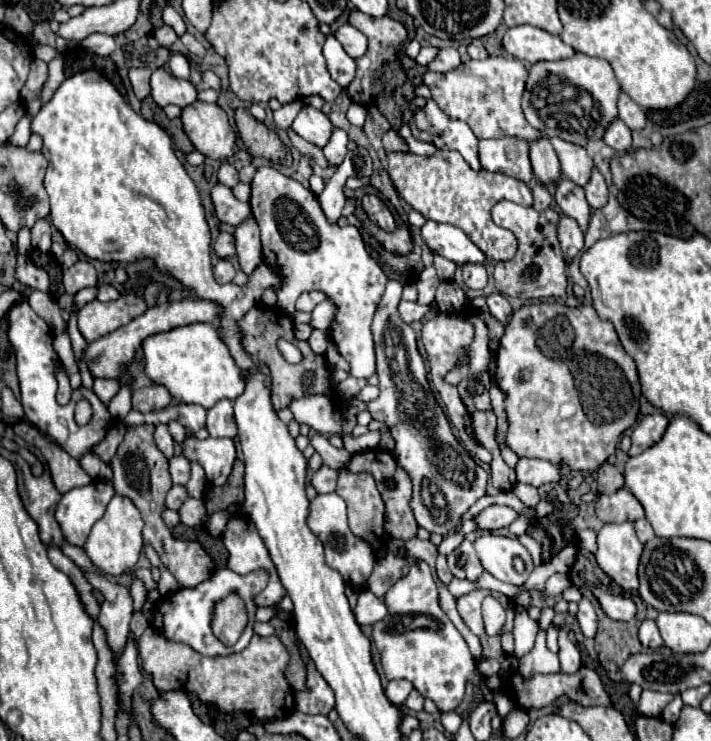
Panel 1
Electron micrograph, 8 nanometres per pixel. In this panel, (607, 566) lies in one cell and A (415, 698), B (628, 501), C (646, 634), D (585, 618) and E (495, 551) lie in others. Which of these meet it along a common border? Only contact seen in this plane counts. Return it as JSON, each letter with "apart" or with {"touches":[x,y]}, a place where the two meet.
{"A":"apart","B":{"touches":[619,522]},"C":"apart","D":"apart","E":"apart"}

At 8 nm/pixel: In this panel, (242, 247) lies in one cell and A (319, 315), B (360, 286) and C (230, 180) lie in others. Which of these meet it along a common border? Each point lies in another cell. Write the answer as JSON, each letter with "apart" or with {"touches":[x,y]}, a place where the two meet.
{"A":"apart","B":{"touches":[259,235]},"C":"apart"}

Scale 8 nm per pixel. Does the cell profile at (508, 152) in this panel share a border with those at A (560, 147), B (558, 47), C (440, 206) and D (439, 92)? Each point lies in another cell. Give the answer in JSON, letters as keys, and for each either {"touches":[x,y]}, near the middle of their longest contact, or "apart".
{"A":"apart","B":"apart","C":{"touches":[506,174]},"D":{"touches":[505,136]}}

